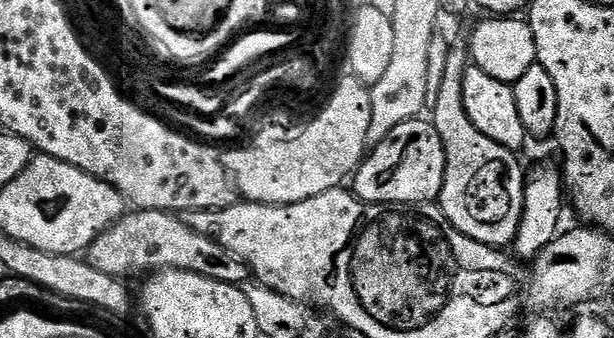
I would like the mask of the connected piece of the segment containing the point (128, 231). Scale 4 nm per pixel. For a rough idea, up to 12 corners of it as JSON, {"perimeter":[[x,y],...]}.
{"perimeter":[[131,211],[89,263],[119,278],[163,268],[243,285],[250,268],[185,219]]}

